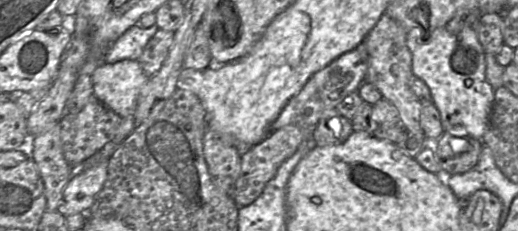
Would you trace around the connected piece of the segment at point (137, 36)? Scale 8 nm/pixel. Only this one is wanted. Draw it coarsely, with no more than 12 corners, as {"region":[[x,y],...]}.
{"region":[[133,25],[111,45],[103,62],[138,61],[158,29]]}

